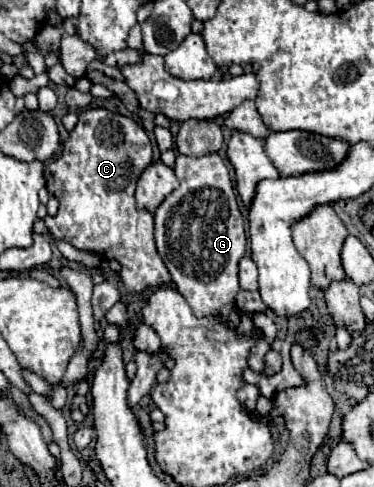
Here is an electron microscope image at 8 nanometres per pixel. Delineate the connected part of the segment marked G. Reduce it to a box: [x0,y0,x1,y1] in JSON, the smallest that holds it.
[153,153,247,315]

